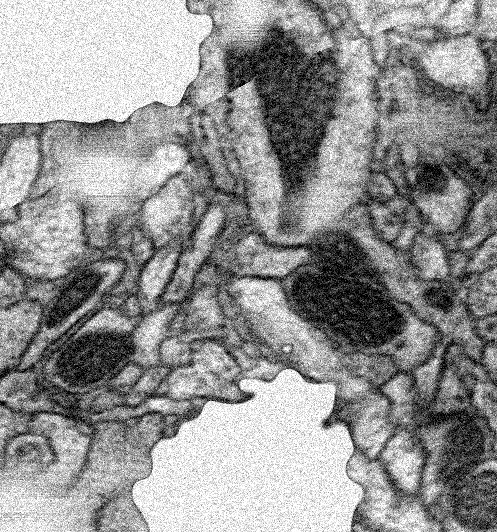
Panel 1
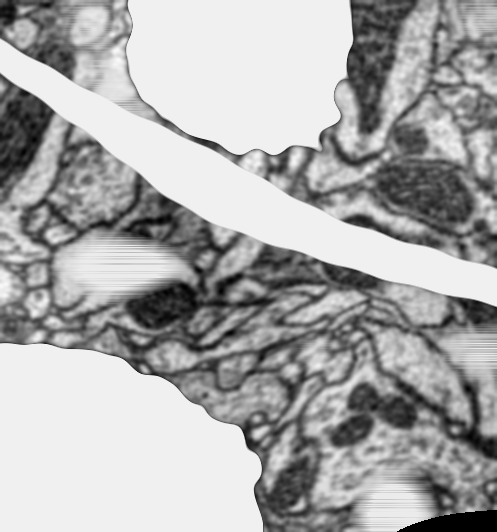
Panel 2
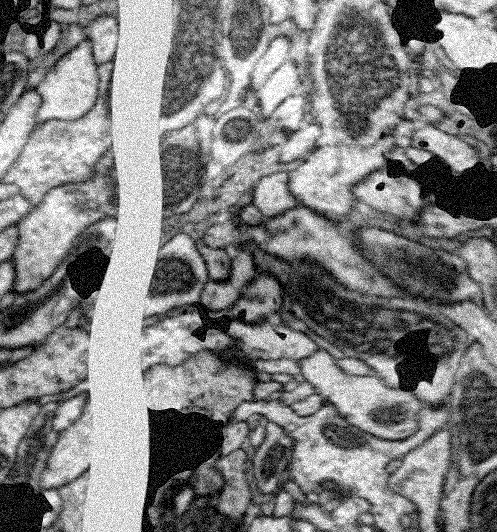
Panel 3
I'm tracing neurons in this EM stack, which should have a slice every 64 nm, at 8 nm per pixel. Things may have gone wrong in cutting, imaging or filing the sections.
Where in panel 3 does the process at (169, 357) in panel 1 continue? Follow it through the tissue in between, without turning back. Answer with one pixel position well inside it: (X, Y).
(218, 263)

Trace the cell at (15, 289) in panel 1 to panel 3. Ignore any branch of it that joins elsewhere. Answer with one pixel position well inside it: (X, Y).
(13, 211)

